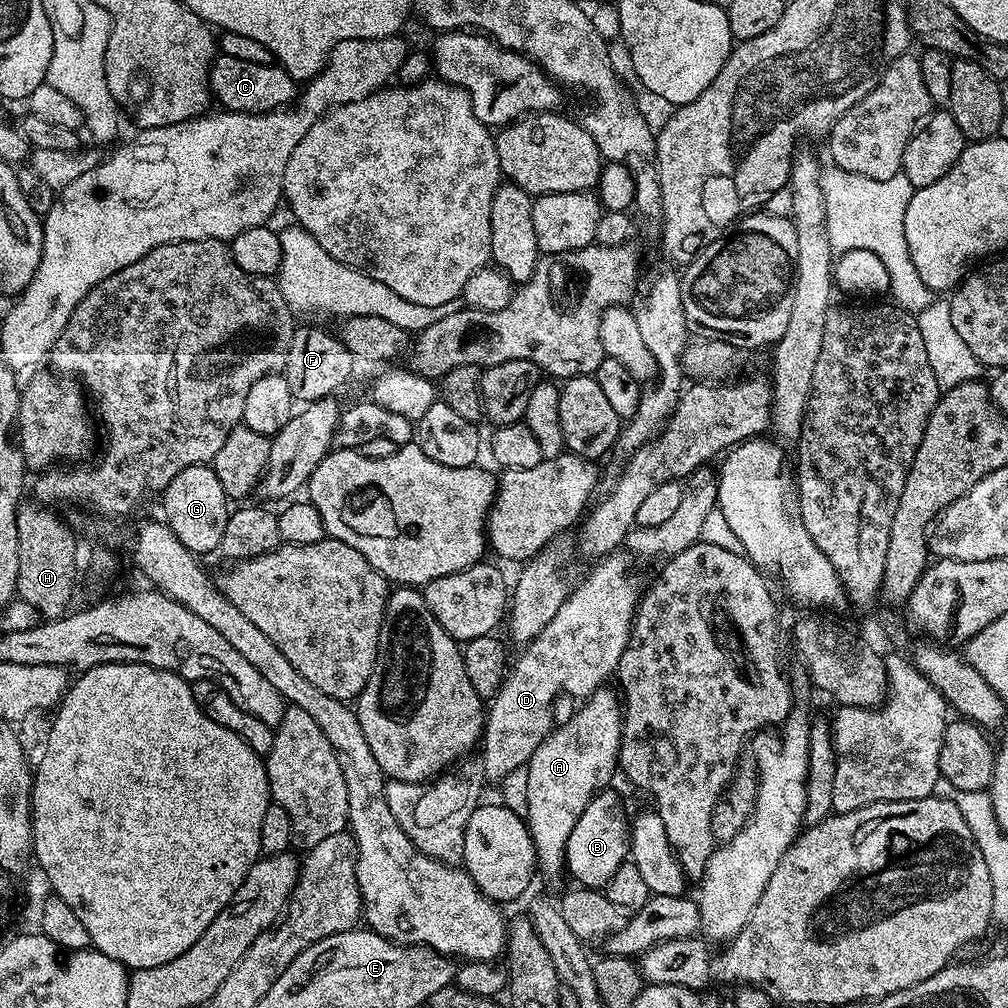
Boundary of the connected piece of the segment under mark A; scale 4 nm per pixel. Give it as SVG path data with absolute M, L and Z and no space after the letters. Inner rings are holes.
M608 686L597 688L561 728L560 725L553 727L552 733L542 741L538 750L534 750L526 765L527 798L529 798L526 823L534 842L537 869L548 876L556 876L560 871L561 873L565 871L567 839L570 838L571 830L577 825L578 818L582 816L587 804L597 793L603 792L612 784L612 775L617 775L624 714L621 697L615 691L613 692L608 689Z

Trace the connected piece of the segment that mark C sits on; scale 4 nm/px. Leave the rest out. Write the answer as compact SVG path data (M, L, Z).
M220 54L208 71L208 91L217 105L229 112L277 112L297 99L298 84L286 69L275 63L245 62Z

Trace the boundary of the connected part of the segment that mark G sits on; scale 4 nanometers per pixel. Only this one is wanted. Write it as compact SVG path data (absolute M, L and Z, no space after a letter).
M206 464L186 466L186 470L175 475L174 480L164 488L162 499L164 499L162 520L177 536L182 546L195 554L212 551L215 553L219 549L230 515L230 501L222 490L222 482L218 482L218 474L211 466Z

